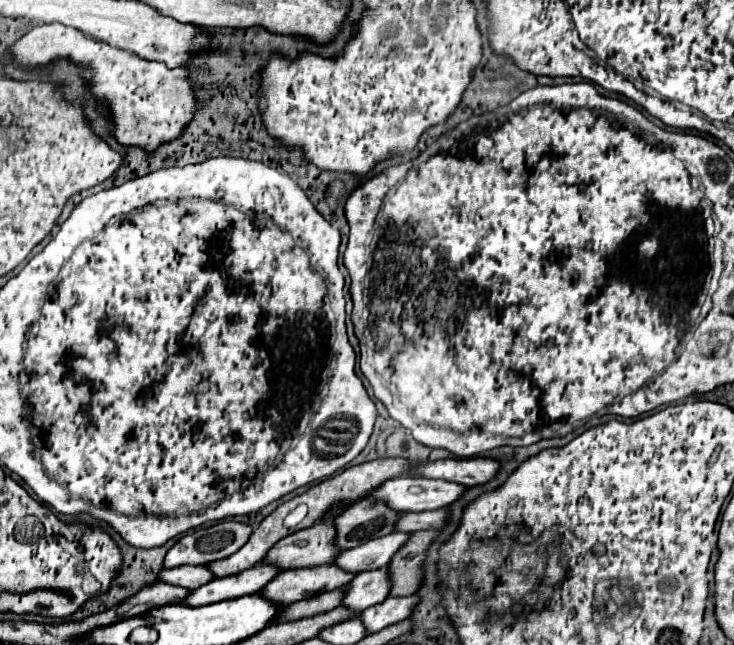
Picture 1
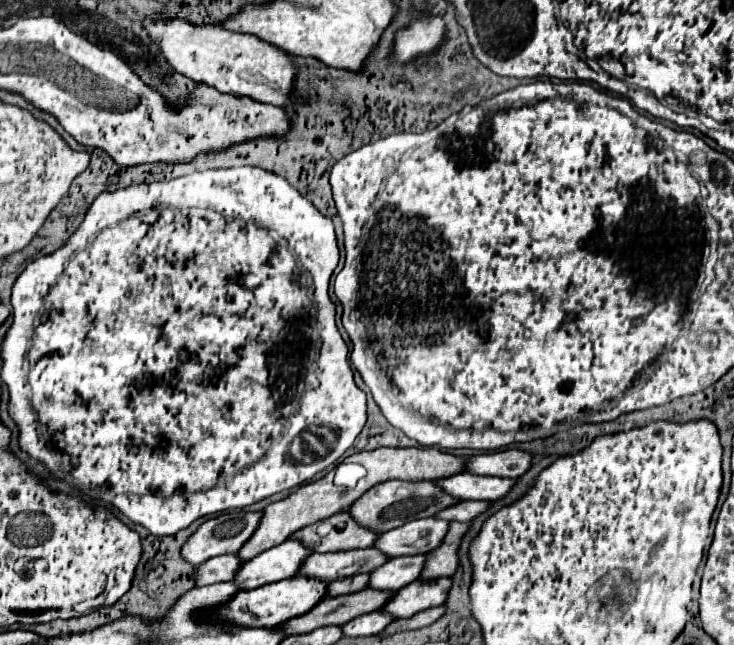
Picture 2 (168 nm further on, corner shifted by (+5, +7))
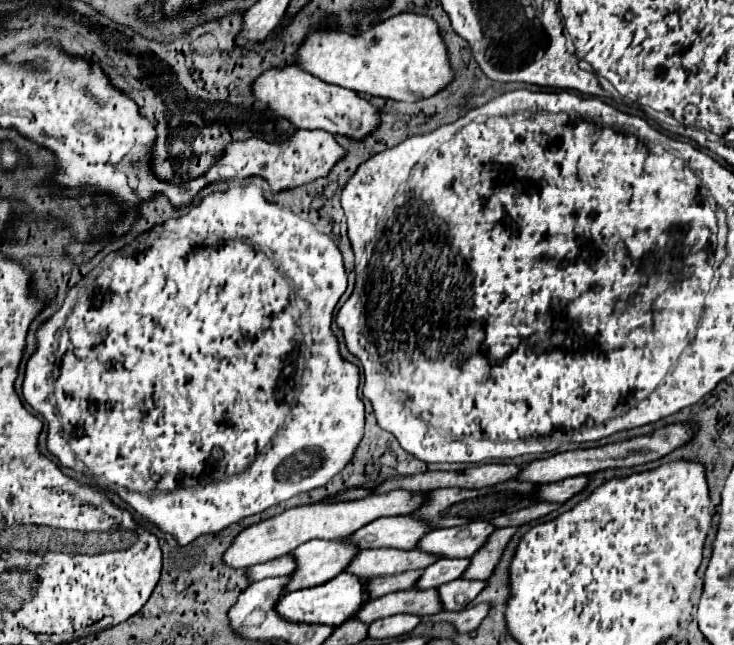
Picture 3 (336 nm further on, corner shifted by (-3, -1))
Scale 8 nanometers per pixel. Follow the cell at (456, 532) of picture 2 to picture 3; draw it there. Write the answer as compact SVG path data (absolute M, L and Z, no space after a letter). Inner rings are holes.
M496 528L486 538L486 542L474 552L474 556L470 556L470 564L464 570L462 578L466 578L466 580L486 580L492 574L506 542L510 540L510 536L514 532L516 532L516 528Z

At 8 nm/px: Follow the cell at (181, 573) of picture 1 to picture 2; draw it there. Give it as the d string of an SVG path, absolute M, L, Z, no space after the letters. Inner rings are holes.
M226 554L226 556L218 556L214 560L204 562L202 566L198 566L198 584L214 584L214 582L228 582L234 580L236 572L240 570L244 562L236 556L236 554Z

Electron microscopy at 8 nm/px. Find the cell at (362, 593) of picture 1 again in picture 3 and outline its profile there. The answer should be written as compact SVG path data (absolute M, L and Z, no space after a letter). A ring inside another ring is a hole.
M440 558L434 564L426 566L422 570L422 576L414 582L414 590L428 590L438 588L440 584L446 584L450 580L456 580L462 576L464 568L468 566L468 558L456 560L456 558Z

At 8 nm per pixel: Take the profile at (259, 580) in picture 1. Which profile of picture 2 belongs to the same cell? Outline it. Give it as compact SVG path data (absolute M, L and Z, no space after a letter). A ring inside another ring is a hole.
M288 538L286 542L264 550L250 562L246 562L238 574L236 574L236 584L242 590L252 590L260 588L264 584L280 582L286 578L292 578L298 574L302 562L312 554L310 548L306 548L300 540Z

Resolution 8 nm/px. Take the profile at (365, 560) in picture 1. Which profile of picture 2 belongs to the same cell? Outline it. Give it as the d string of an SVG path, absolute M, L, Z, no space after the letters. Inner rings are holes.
M442 518L412 520L400 528L380 534L374 548L382 550L392 558L408 556L408 554L426 554L442 544L448 526L450 522ZM390 550L402 550L402 552L390 552ZM408 550L416 550L416 552L408 552Z

